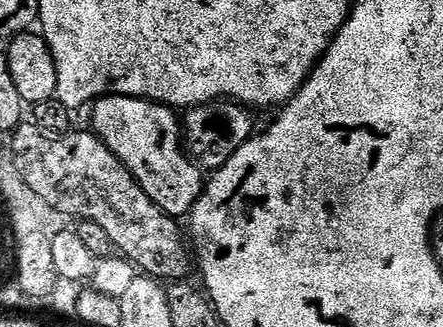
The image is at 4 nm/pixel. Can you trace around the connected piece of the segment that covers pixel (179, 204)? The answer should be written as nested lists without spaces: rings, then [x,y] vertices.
[[[121,94],[97,98],[91,110],[91,129],[96,137],[103,140],[114,156],[118,156],[146,196],[150,196],[150,200],[154,200],[154,204],[171,218],[180,220],[183,214],[184,217],[191,215],[194,204],[204,191],[206,178],[182,145],[182,122],[177,111],[160,102],[127,98]]]

